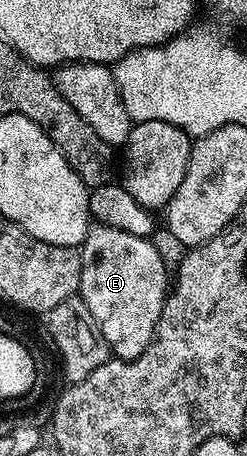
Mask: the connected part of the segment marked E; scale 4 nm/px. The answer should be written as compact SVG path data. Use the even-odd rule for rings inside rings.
M92 226L81 244L78 298L89 305L116 359L136 359L155 340L155 330L169 294L168 264L161 261L150 238L133 237L121 229Z

